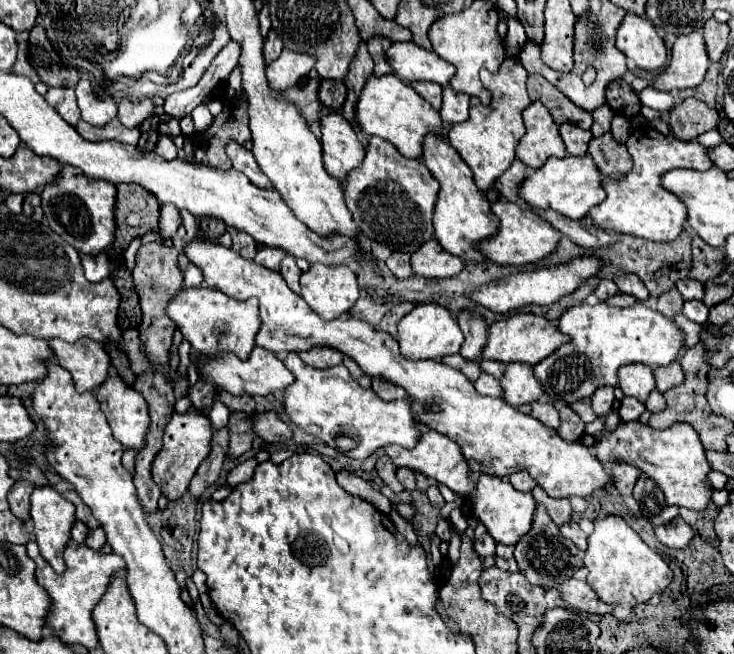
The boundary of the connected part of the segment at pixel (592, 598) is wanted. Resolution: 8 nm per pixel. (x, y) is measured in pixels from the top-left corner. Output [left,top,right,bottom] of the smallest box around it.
[555,578,614,615]

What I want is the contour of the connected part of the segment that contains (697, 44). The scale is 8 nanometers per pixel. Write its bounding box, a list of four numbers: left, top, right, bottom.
[650,31,710,91]

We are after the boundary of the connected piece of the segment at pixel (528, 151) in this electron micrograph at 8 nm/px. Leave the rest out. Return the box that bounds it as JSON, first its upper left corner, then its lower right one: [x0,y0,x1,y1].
[516,101,568,169]

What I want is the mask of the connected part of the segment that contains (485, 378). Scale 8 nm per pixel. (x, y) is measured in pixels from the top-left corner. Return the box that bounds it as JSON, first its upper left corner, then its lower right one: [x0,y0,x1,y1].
[474,373,500,397]

